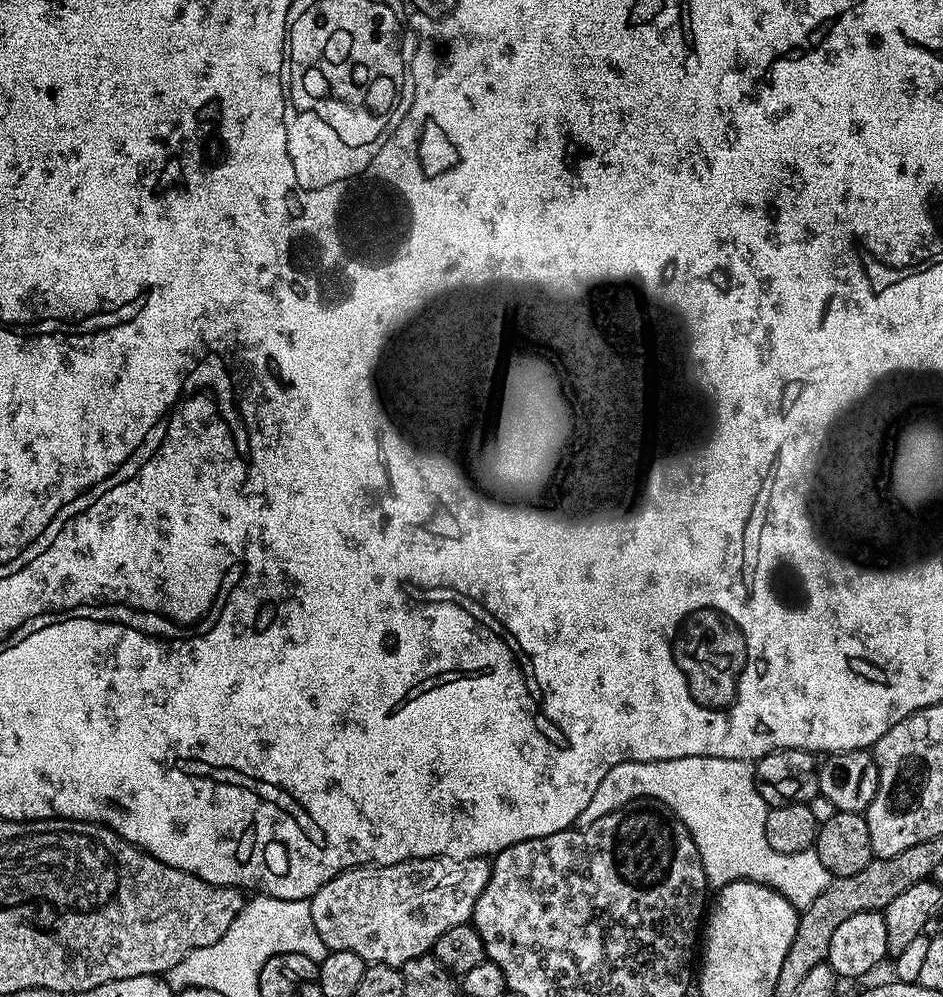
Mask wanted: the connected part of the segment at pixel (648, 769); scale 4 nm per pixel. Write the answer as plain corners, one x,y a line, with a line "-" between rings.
670,758
669,760
651,760
650,762
622,762
602,778
598,790
594,790
594,798
586,805
586,810
578,814
575,827
585,828
590,822
598,822
615,808
621,808
632,800
651,798
660,801
670,809
686,826
690,838
694,838
694,846
698,846
698,854
702,858
702,866
706,870
709,885
723,886
735,880
753,880
765,884
782,894
798,910
811,906
814,898
826,890
833,882
832,877
822,866
822,858
818,858
815,847
802,850
798,854
778,854
766,842
766,814
769,806
758,794
756,785
756,769
751,760
735,760
734,758

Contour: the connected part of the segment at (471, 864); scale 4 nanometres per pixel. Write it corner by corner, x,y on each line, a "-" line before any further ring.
431,856
425,860
403,860
401,864
378,864
375,866
365,866
363,868
351,868
345,872
340,872
334,878
330,878
330,882
326,882
326,886
322,886
309,899
311,906
311,918
314,926
318,929
318,934
322,934
322,942
326,942
326,946
333,952
336,951
353,951
354,954
361,956
364,961
373,964
394,964
402,966
406,962
410,962
410,958
418,958
419,956
431,953
434,942
438,942
438,938
442,938
442,934
446,934
446,930
459,924
466,924
471,921
472,911
478,902
478,898
482,894
482,890
486,890
486,882
492,873
492,865
485,857
478,858
446,858
445,856

